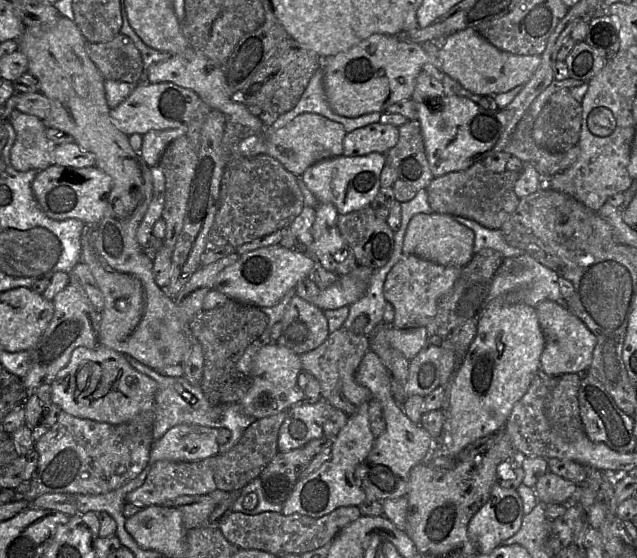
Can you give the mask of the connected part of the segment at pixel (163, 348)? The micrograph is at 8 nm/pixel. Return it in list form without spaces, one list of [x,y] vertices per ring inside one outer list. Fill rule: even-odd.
[[[59,16],[57,21],[53,24],[39,25],[33,27],[26,27],[24,33],[18,40],[19,50],[21,50],[28,59],[28,71],[32,73],[39,81],[39,92],[44,94],[50,102],[50,112],[43,120],[47,128],[56,128],[58,130],[69,133],[73,136],[74,142],[85,151],[93,153],[96,159],[96,166],[107,173],[112,178],[112,189],[108,198],[108,205],[103,217],[92,224],[85,224],[81,234],[81,261],[84,262],[90,269],[100,291],[104,298],[104,307],[100,311],[100,342],[101,345],[124,355],[131,356],[142,364],[152,369],[163,369],[167,366],[181,364],[185,358],[186,352],[190,348],[190,335],[187,334],[178,318],[178,312],[174,298],[170,297],[165,290],[160,288],[154,279],[153,274],[153,258],[137,241],[136,233],[138,226],[143,219],[149,204],[152,199],[152,173],[150,167],[146,164],[139,152],[135,152],[130,143],[129,136],[121,132],[113,123],[110,117],[110,108],[107,103],[104,81],[105,78],[88,56],[85,45],[86,39],[81,33],[80,29],[74,22],[65,16]]]

